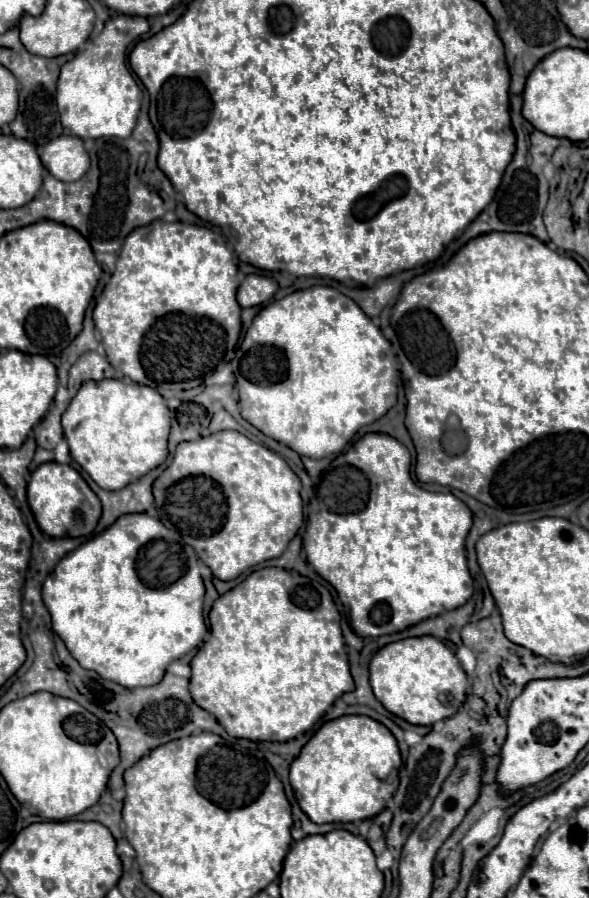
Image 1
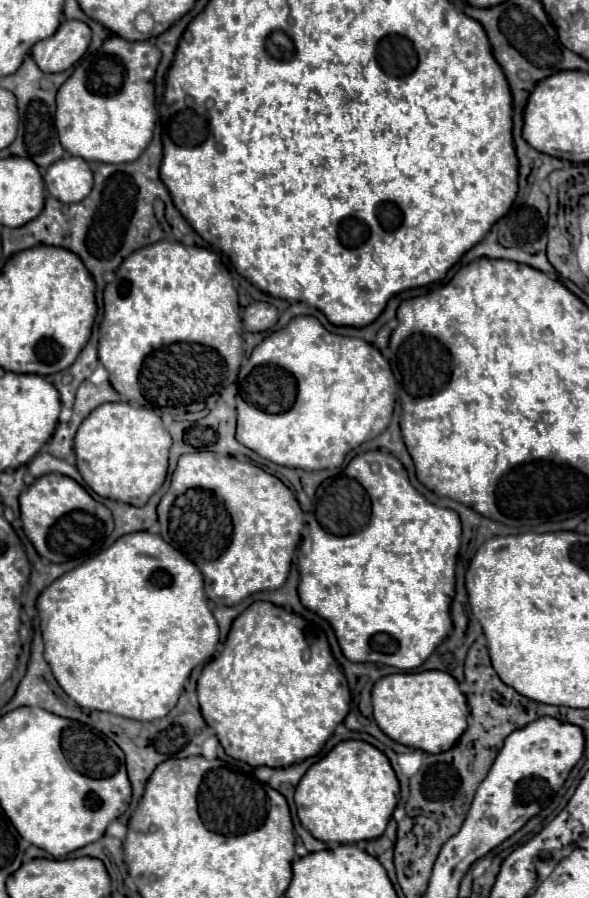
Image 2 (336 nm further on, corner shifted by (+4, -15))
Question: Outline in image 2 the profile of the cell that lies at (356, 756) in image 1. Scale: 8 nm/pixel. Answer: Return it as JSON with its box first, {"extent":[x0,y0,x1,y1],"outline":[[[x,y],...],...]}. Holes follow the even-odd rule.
{"extent":[296,741,400,843],"outline":[[[340,741],[326,757],[316,761],[296,785],[300,823],[320,841],[356,843],[384,833],[400,799],[400,785],[388,757],[366,741]]]}

